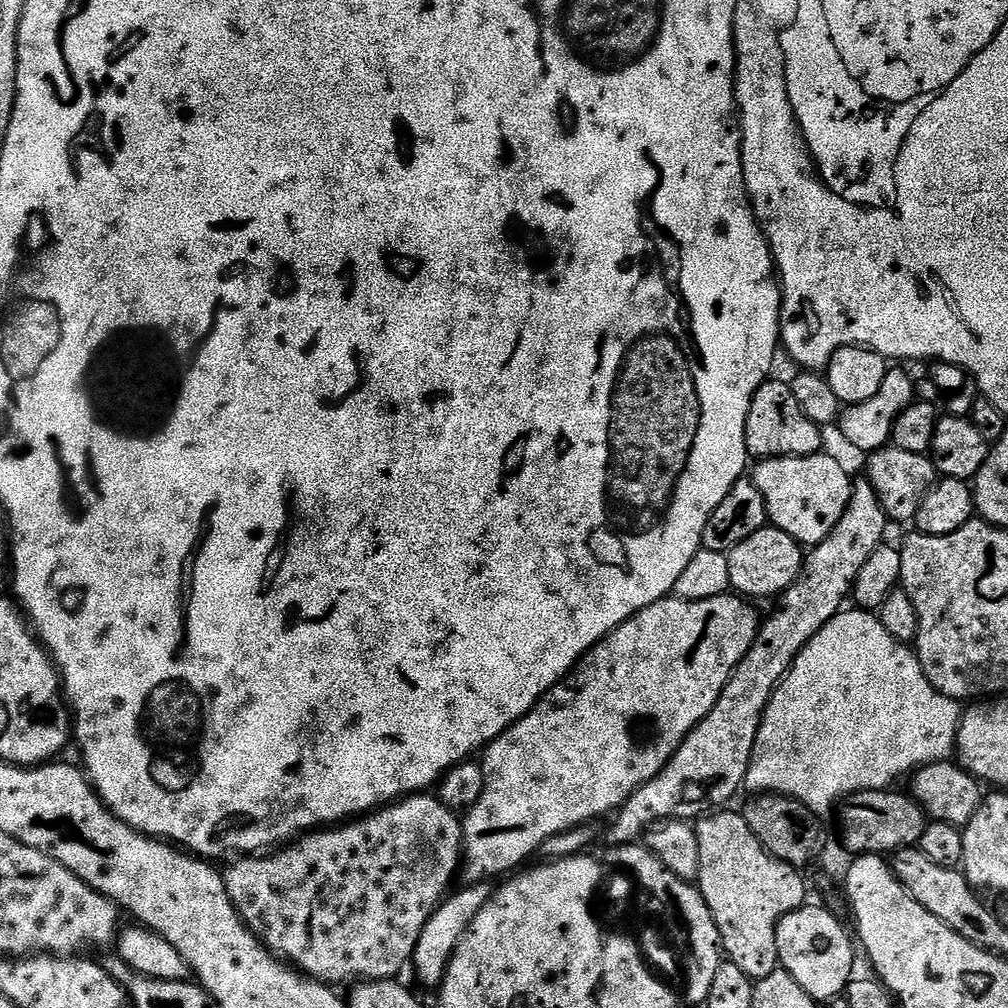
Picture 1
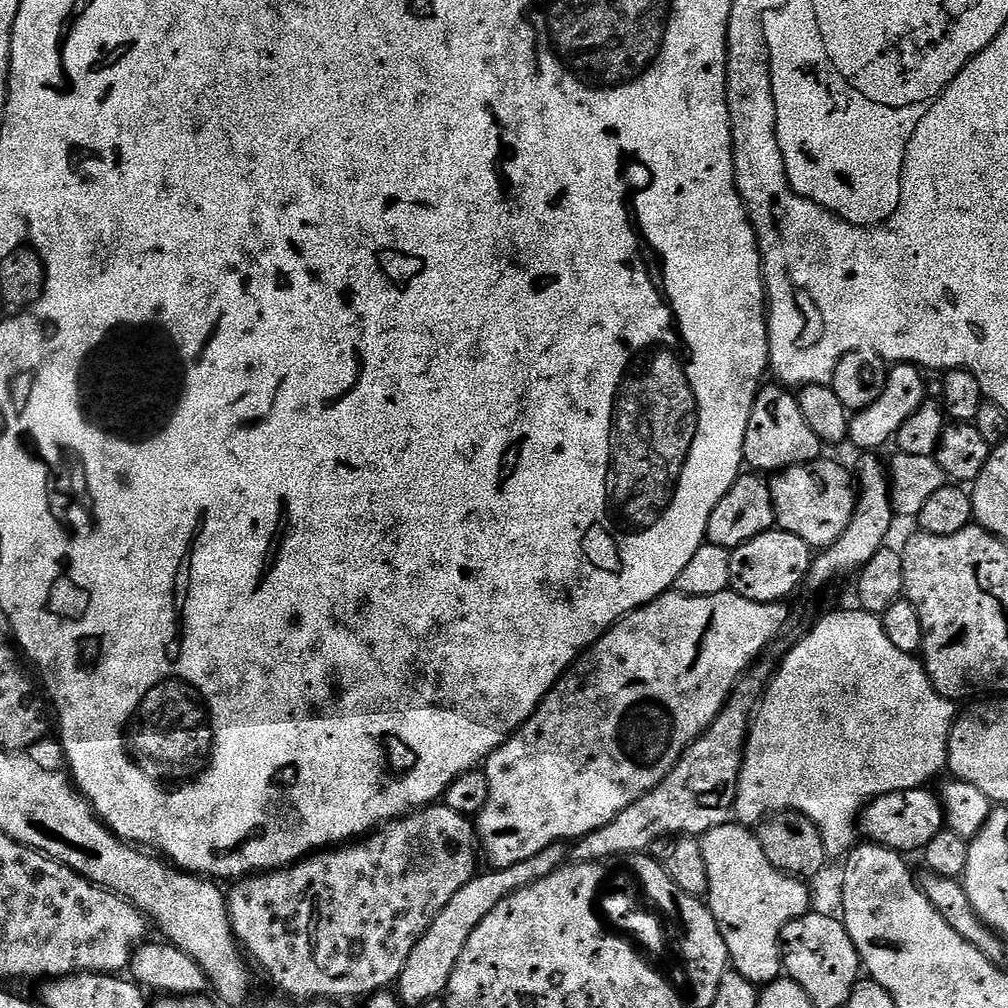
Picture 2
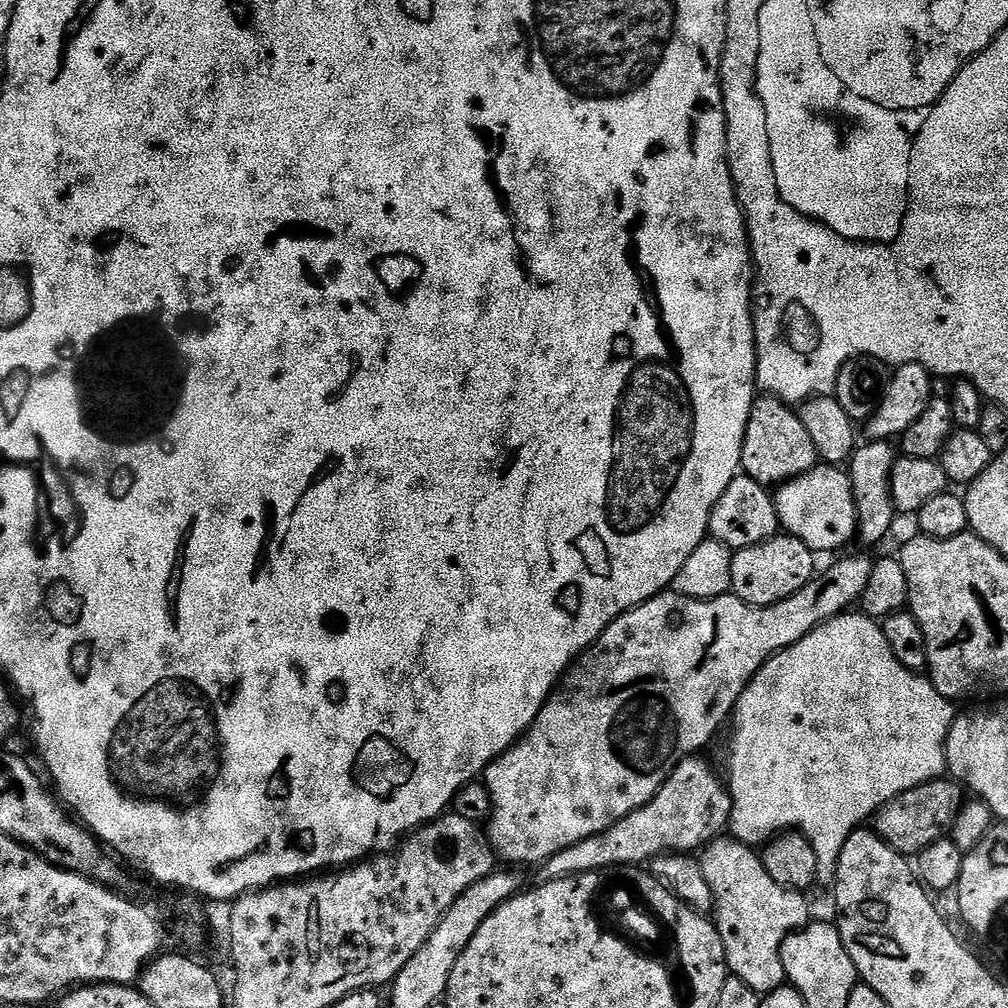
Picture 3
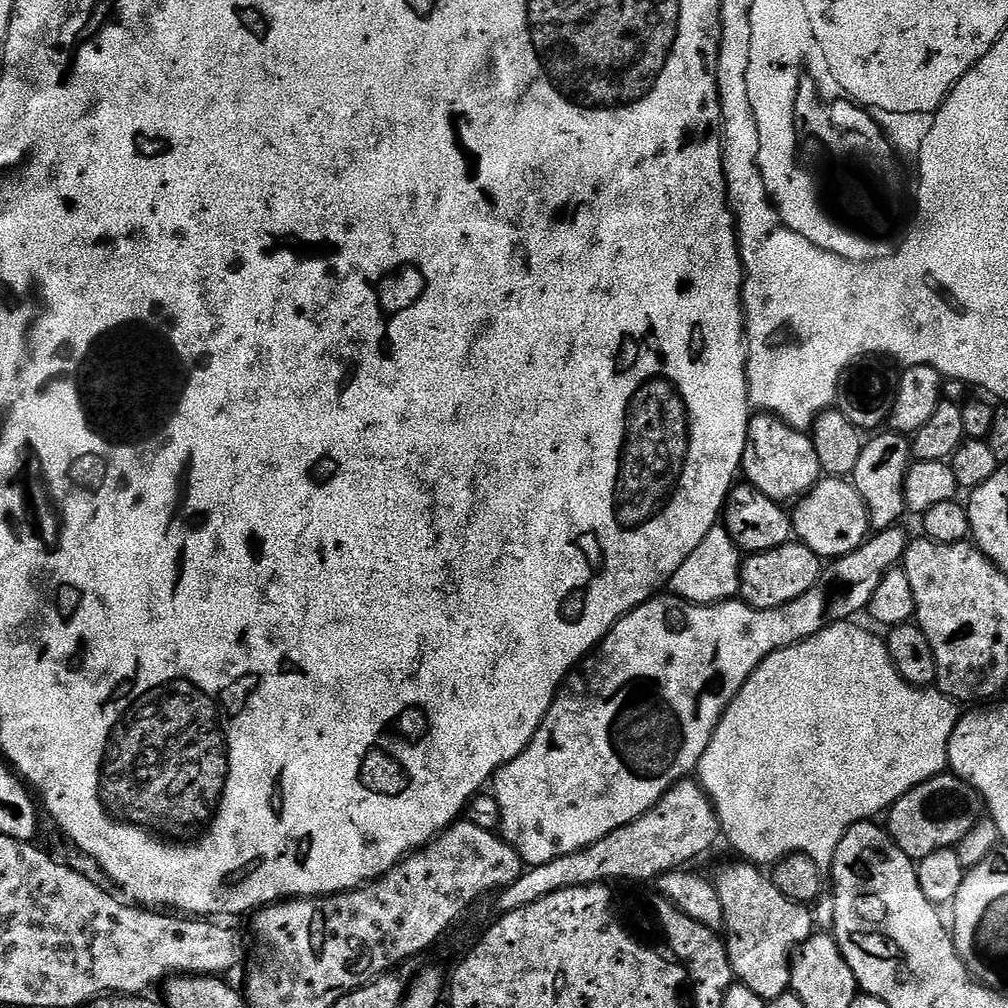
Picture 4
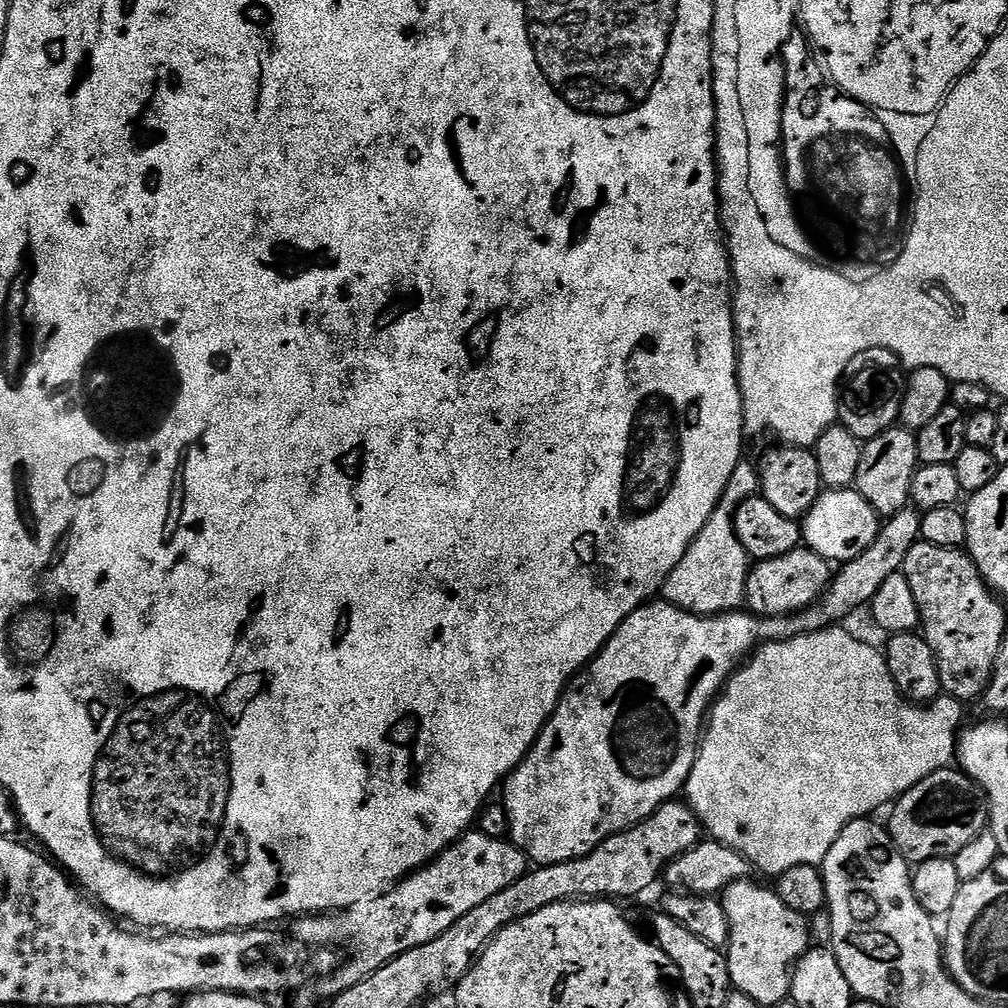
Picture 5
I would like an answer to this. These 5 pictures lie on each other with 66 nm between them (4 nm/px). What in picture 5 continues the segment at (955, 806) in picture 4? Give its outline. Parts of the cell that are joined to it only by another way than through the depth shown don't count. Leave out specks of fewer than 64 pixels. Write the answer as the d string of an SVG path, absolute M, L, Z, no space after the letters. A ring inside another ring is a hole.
M949 766L922 778L918 786L906 790L891 805L892 817L886 820L888 835L892 837L894 846L904 855L909 865L919 866L928 860L947 860L954 858L962 850L962 846L970 846L980 832L989 827L988 799L983 789L977 787L975 781L967 773Z

